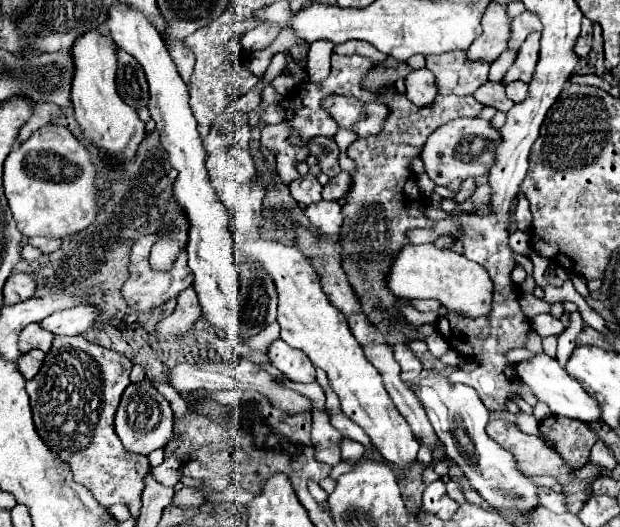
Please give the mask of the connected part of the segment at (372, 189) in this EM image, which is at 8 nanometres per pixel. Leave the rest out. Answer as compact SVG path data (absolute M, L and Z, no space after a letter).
M386 85L382 91L376 91L376 101L388 105L388 121L384 121L384 129L376 137L358 137L348 149L346 155L356 163L352 173L352 189L348 189L346 203L342 205L342 227L338 231L338 245L340 245L340 259L342 269L352 285L362 313L368 317L374 329L384 333L388 345L394 347L394 357L400 365L400 379L404 383L412 383L422 373L422 363L416 353L410 349L414 341L400 327L410 327L418 335L418 325L412 325L402 313L400 307L412 301L404 301L396 297L388 289L388 269L400 249L410 245L408 231L416 227L432 229L434 221L424 215L426 203L420 195L420 185L410 169L412 159L416 159L428 135L438 129L440 125L456 119L456 117L476 117L484 109L474 97L458 97L458 95L436 95L436 101L428 107L418 107L408 101L406 93L400 93L394 85Z

